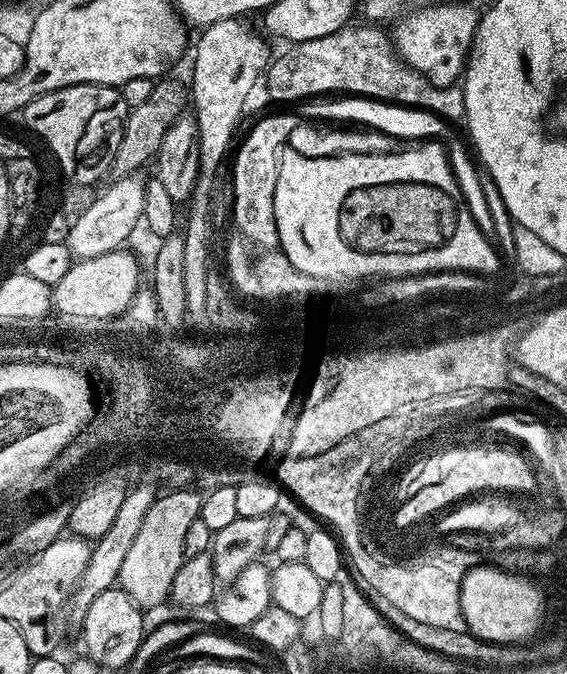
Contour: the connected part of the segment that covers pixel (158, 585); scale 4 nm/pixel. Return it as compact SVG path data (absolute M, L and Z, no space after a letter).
M195 490L165 491L150 506L150 514L146 514L146 522L138 530L138 538L130 545L126 559L122 562L122 570L118 587L142 610L156 608L163 600L169 599L174 582L174 574L186 559L186 530L200 515L201 493Z

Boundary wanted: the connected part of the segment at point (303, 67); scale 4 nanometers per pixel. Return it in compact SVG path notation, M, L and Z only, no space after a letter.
M360 22L357 28L353 26L345 26L339 28L334 34L330 34L326 38L310 38L310 42L302 42L301 44L294 44L285 47L285 52L280 57L273 59L269 63L266 69L266 84L268 80L268 96L272 100L292 100L291 102L299 102L309 97L327 97L329 94L351 94L353 97L368 97L372 100L382 100L387 104L403 104L408 108L424 109L428 112L432 112L434 115L441 118L449 118L448 116L457 116L457 118L463 117L464 115L464 89L460 86L453 86L451 88L439 88L429 82L425 76L418 74L418 70L414 70L409 64L404 63L399 56L396 55L389 37L386 35L383 27L373 26L368 22Z

